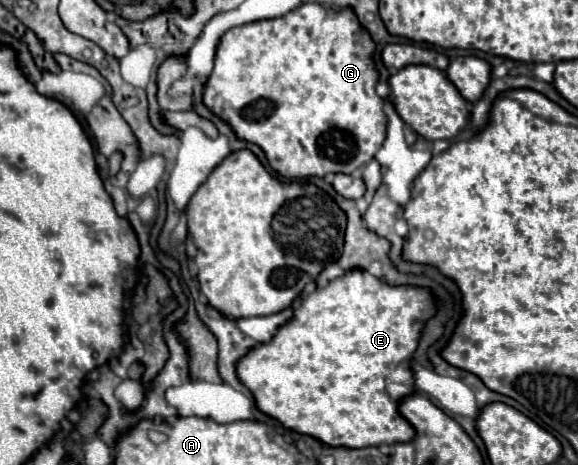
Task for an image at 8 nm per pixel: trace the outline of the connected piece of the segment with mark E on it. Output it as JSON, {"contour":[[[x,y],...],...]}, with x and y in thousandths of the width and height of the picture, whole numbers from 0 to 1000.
{"contour":[[[607,578],[600,583],[593,596],[576,600],[569,613],[545,622],[538,634],[531,634],[521,652],[521,660],[514,660],[507,669],[507,686],[490,699],[476,725],[465,738],[452,738],[445,746],[438,746],[413,781],[410,781],[410,806],[413,815],[424,824],[424,832],[438,845],[445,875],[476,897],[479,905],[486,905],[497,923],[507,923],[514,931],[528,931],[528,935],[542,935],[548,944],[555,944],[566,957],[576,961],[607,961],[607,966],[621,966],[621,961],[638,961],[638,957],[666,957],[666,953],[704,953],[718,940],[718,923],[715,914],[708,914],[708,905],[701,905],[701,897],[694,897],[690,888],[690,871],[701,854],[715,849],[718,837],[718,811],[711,798],[711,776],[718,763],[718,751],[725,742],[728,716],[739,699],[739,690],[756,673],[756,656],[749,643],[749,630],[735,617],[718,617],[718,613],[670,613],[663,600],[645,596],[642,587],[628,583],[628,578]]]}

